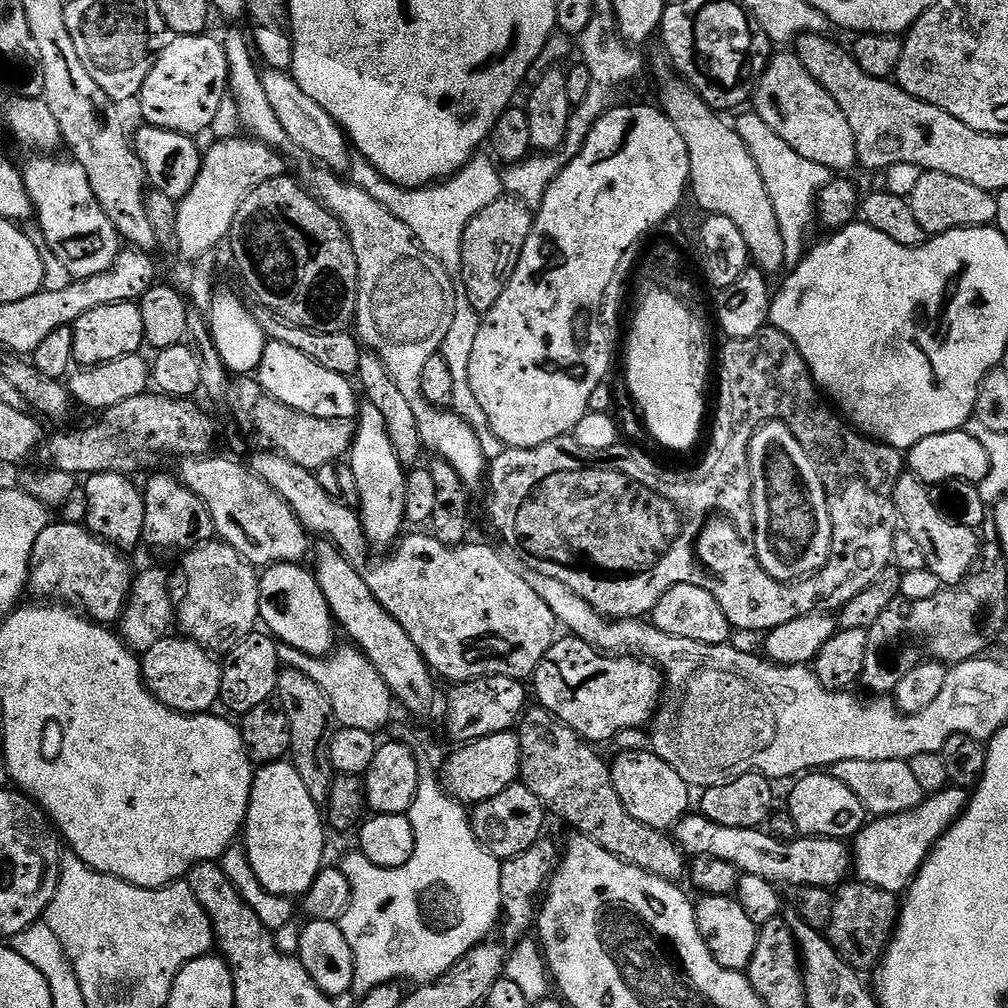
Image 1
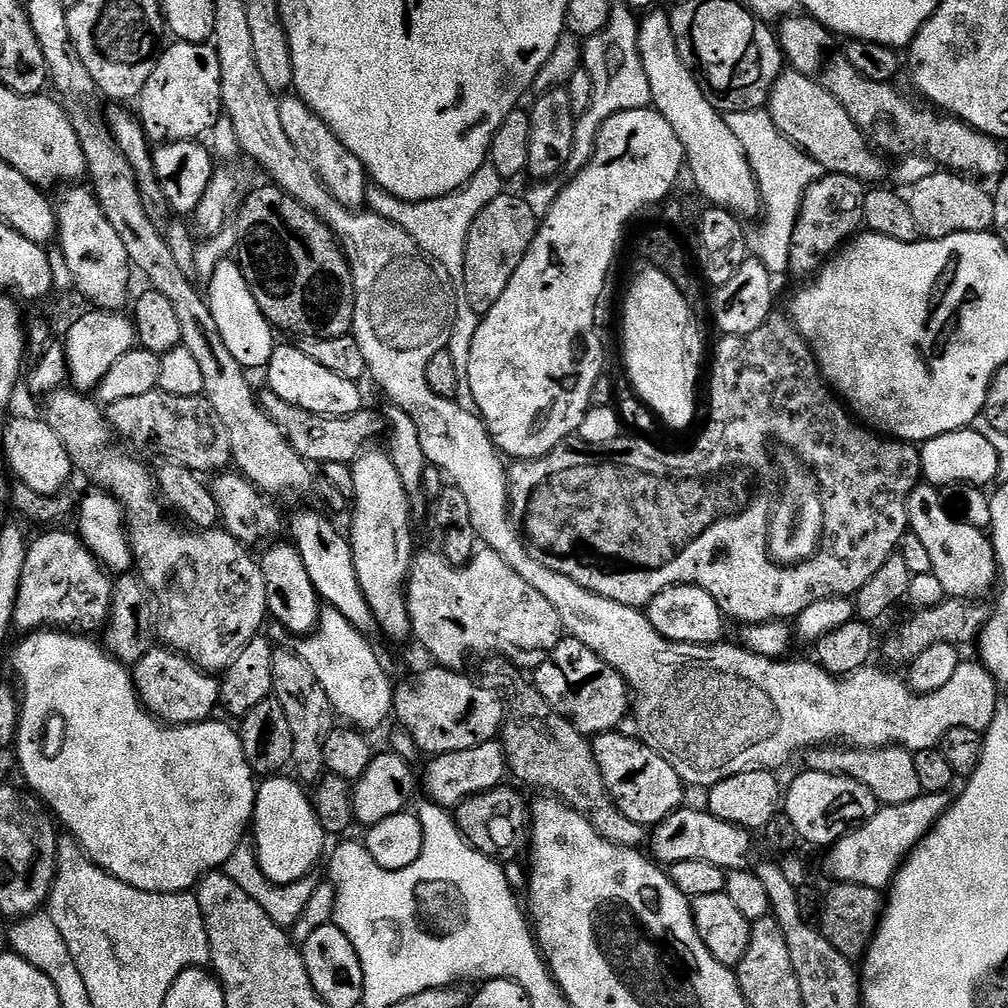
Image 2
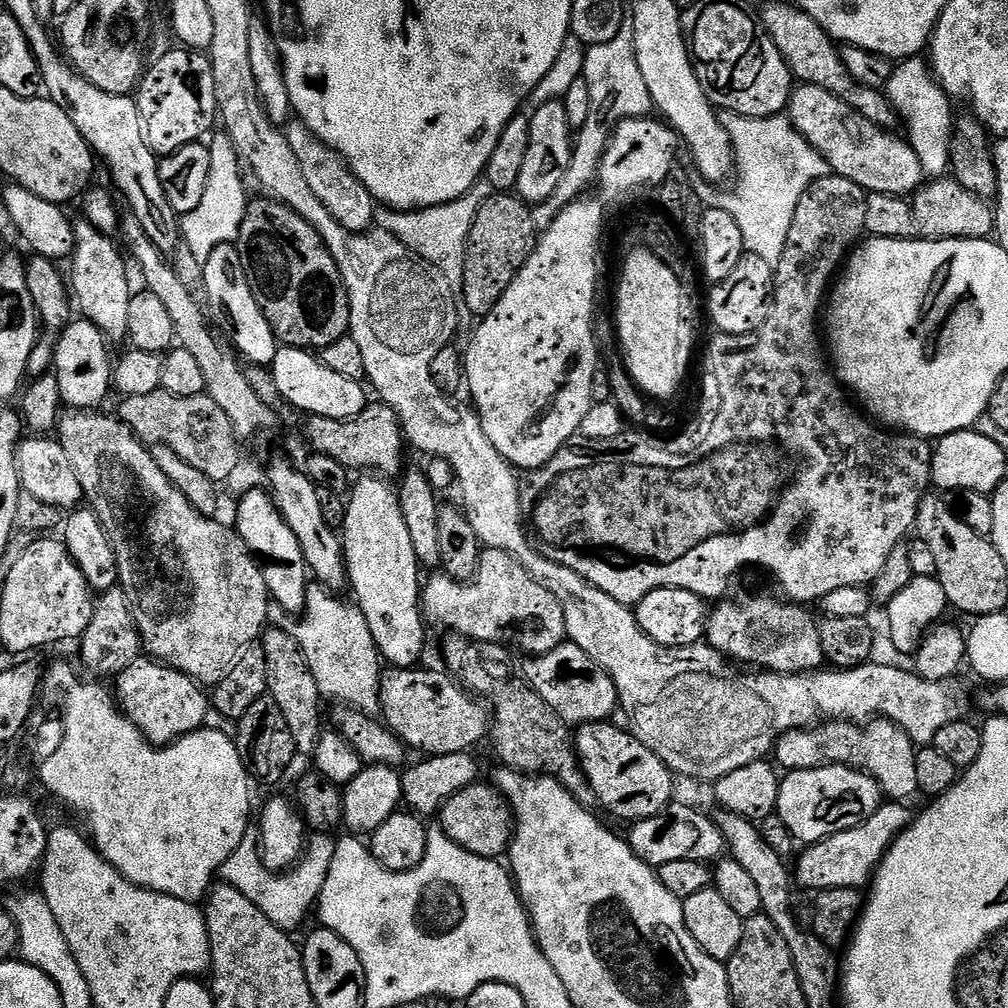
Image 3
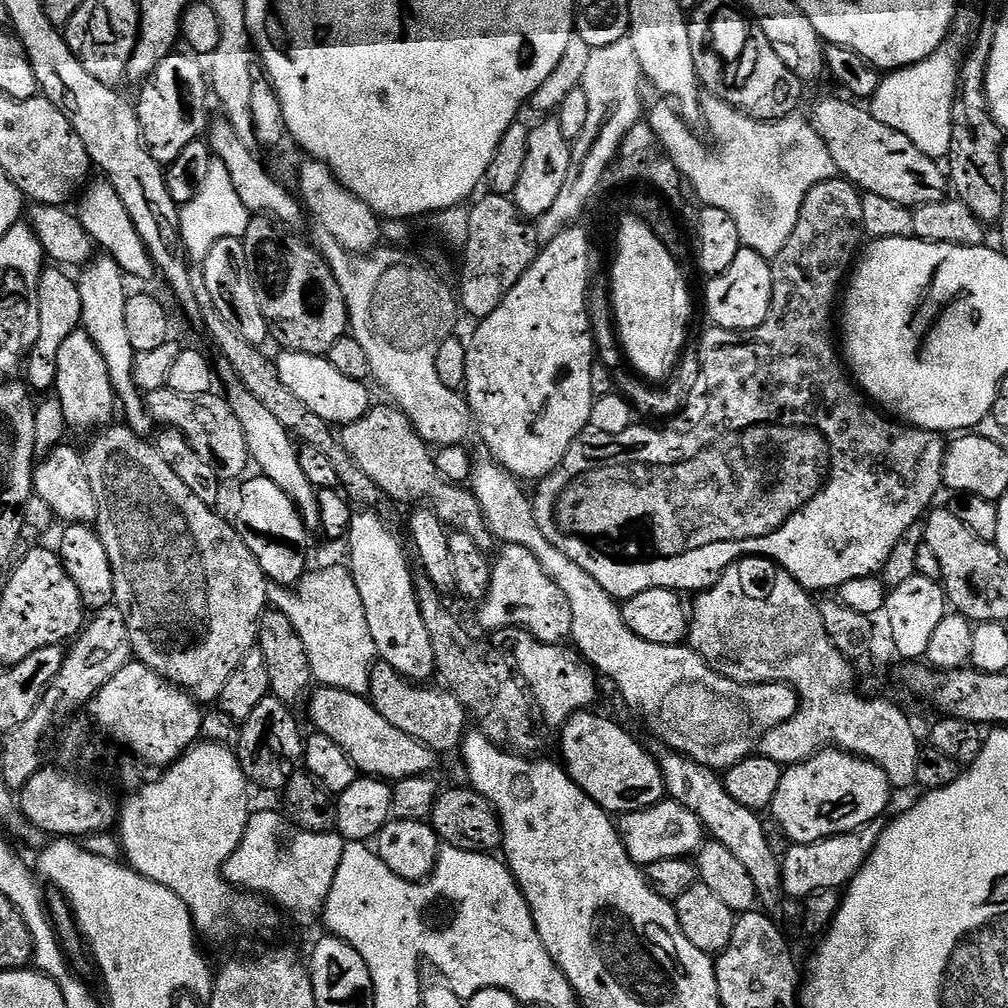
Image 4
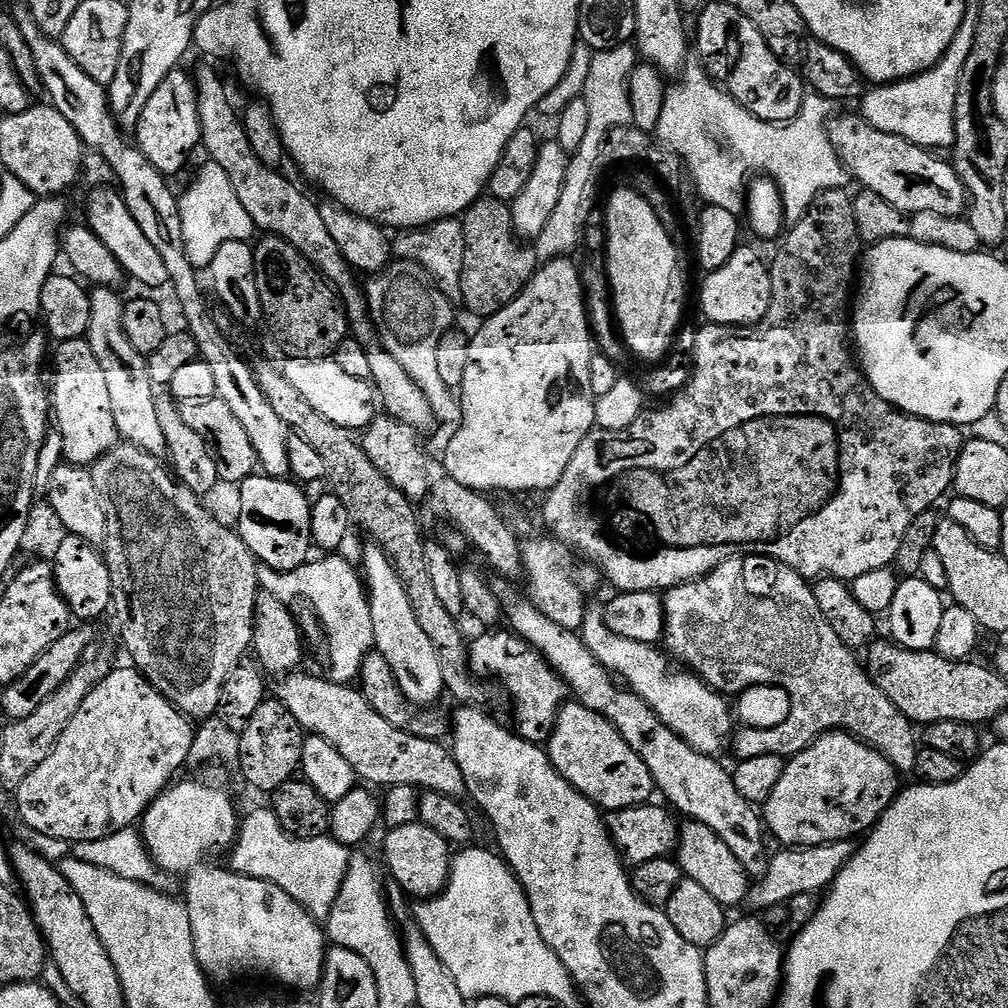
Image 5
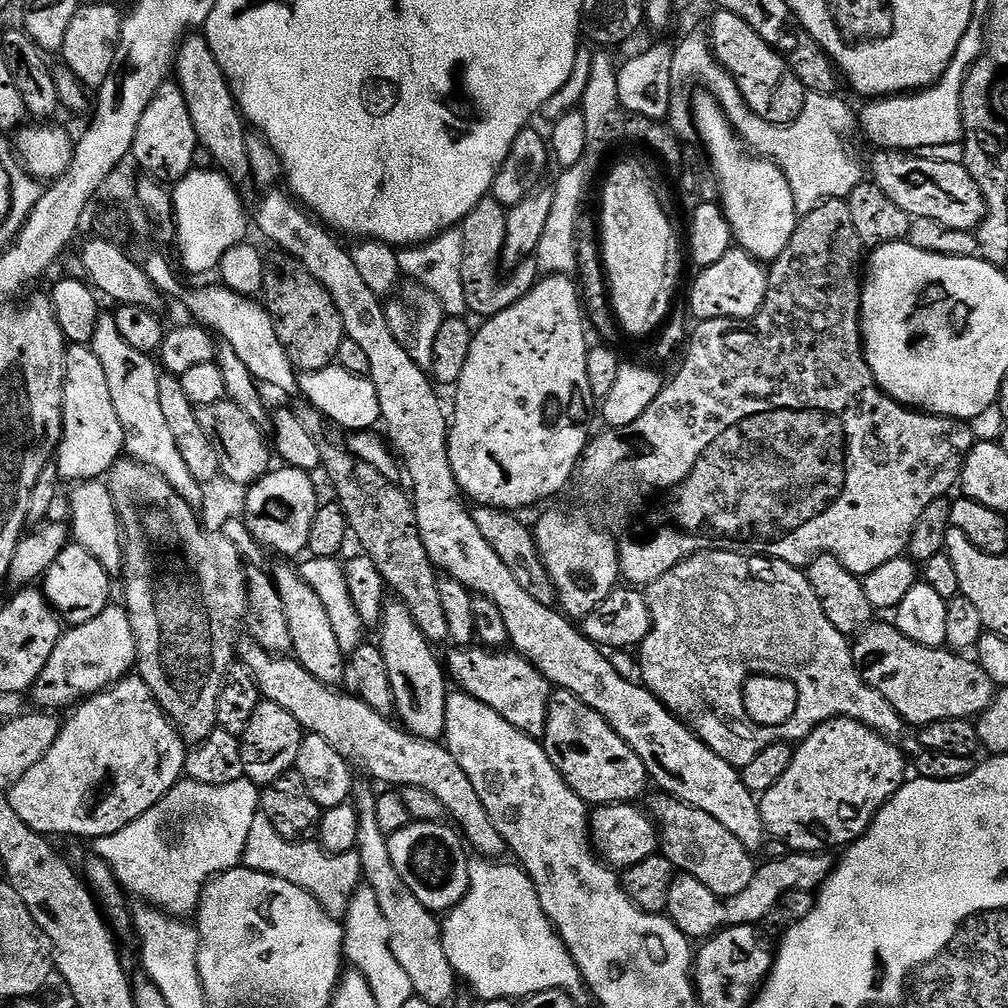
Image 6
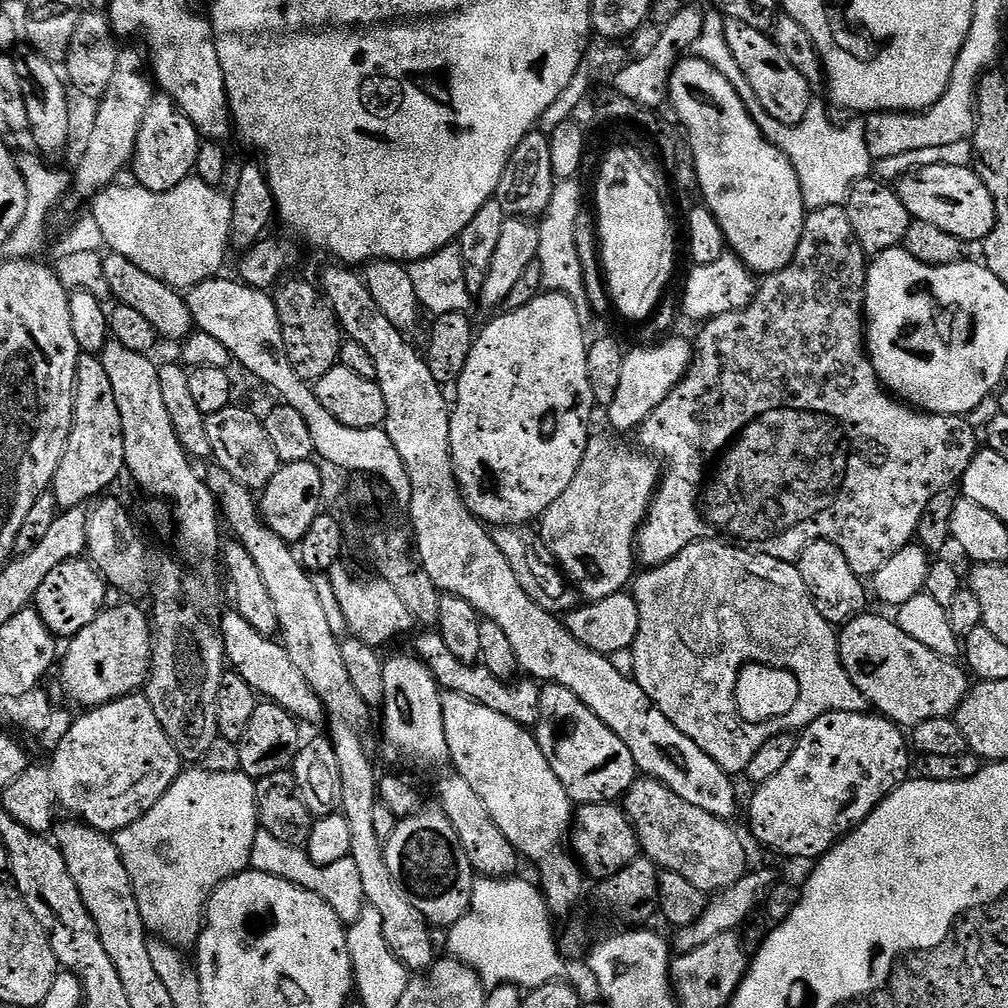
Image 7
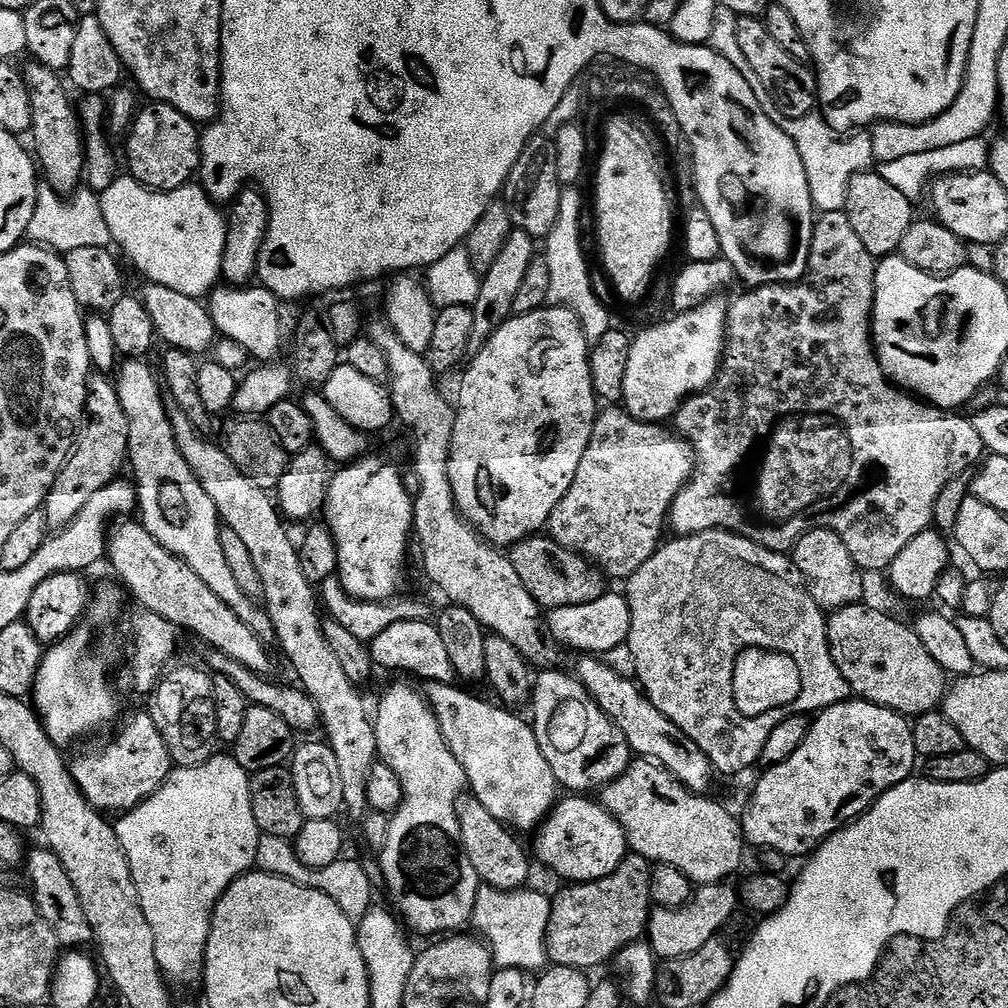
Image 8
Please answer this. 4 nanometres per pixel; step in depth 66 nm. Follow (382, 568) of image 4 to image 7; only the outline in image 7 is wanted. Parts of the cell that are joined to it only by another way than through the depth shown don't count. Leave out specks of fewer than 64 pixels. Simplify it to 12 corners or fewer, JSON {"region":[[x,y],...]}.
{"region":[[388,656],[384,736],[416,764],[448,760],[442,689]]}

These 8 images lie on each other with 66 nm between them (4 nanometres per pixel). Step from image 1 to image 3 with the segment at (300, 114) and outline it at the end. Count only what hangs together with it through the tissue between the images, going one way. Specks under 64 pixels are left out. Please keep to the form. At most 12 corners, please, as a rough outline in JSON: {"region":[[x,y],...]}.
{"region":[[302,122],[286,135],[322,206],[346,230],[378,205],[348,161]]}

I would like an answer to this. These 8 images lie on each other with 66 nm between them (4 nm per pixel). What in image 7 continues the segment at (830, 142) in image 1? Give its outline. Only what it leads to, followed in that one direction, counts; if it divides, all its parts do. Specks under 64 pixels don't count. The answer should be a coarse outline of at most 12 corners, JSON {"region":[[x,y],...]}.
{"region":[[935,164],[895,189],[913,221],[962,242],[994,230],[994,198],[971,167]]}

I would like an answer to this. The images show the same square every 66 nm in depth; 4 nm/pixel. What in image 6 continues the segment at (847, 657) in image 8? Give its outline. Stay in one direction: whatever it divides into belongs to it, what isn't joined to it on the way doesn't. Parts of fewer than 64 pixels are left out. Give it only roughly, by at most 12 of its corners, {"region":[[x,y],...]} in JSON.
{"region":[[892,622],[851,641],[908,726],[972,720],[998,691],[975,659]]}

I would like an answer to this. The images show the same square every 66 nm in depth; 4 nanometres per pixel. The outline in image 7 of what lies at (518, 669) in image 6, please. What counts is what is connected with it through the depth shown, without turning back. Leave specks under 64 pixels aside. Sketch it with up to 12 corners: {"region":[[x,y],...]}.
{"region":[[436,630],[415,655],[444,692],[535,729],[541,685],[454,658]]}

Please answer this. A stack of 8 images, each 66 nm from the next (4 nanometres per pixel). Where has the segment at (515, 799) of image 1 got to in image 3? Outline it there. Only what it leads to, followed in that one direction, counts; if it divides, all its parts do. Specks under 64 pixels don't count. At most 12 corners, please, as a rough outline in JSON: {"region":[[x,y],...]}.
{"region":[[491,783],[458,790],[438,813],[458,846],[487,860],[512,847],[514,817]]}

